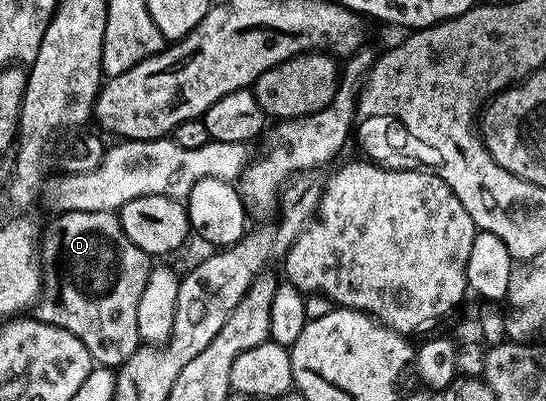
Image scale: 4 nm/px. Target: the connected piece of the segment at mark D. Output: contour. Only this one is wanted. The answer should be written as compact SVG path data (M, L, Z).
M62 212L52 218L54 220L50 222L49 229L46 232L44 229L39 240L41 299L35 305L36 319L59 326L63 330L71 330L71 334L75 334L75 338L79 338L79 342L83 342L83 346L87 346L94 365L116 370L121 367L123 362L127 362L127 358L131 358L131 354L135 354L135 350L139 346L139 330L135 322L135 310L139 310L139 298L143 298L143 286L147 286L151 257L143 250L139 250L139 246L135 246L135 242L131 242L131 238L127 238L127 234L123 234L121 218L117 212Z

